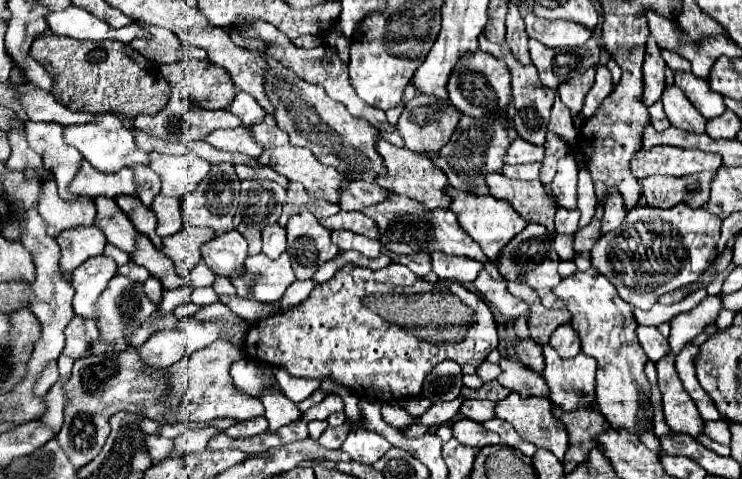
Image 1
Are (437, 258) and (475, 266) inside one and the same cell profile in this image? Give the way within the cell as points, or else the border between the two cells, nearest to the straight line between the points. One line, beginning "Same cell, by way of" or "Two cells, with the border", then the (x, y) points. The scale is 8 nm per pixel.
Same cell, by way of (456, 264)

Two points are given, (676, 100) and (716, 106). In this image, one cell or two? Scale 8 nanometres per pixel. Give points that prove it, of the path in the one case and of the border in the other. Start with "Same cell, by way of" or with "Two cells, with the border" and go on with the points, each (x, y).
Two cells, with the border (674, 85), (684, 92), (684, 95), (688, 97), (692, 105), (701, 113), (701, 116), (704, 116), (707, 120)

